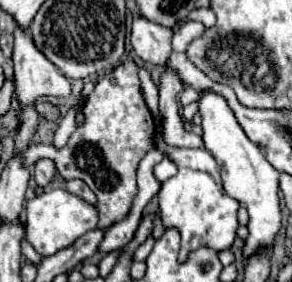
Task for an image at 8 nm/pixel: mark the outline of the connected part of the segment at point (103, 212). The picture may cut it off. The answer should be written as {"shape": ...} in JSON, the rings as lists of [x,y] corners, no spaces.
{"shape":[[[123,62],[97,82],[83,106],[83,124],[69,136],[63,148],[37,144],[23,154],[25,164],[33,164],[39,158],[51,158],[65,180],[83,180],[97,196],[99,228],[109,228],[129,212],[133,196],[137,194],[135,172],[139,160],[151,148],[151,136],[155,132],[153,116],[141,96],[137,70],[139,66],[135,62]]]}

